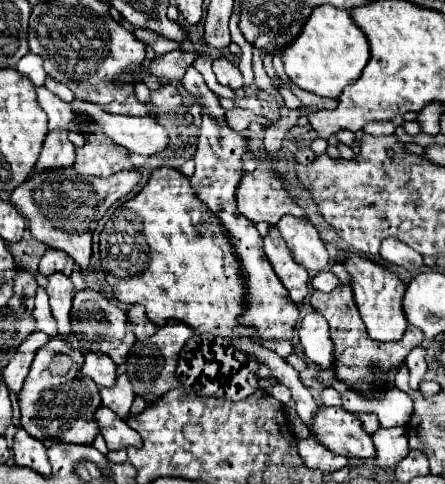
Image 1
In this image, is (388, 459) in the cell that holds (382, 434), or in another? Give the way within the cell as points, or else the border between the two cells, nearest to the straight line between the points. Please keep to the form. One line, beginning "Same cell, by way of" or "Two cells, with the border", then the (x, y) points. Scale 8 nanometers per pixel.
Same cell, by way of (388, 447)

